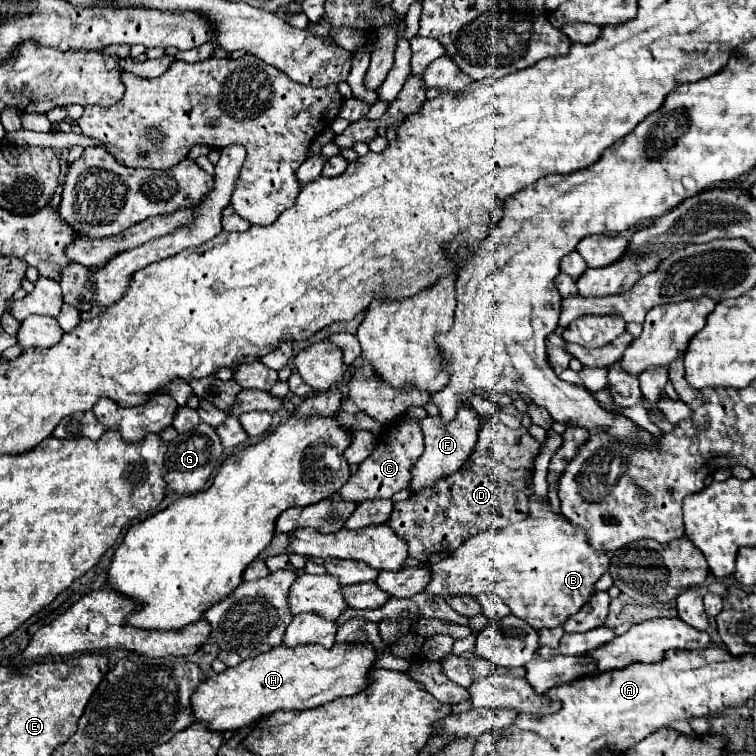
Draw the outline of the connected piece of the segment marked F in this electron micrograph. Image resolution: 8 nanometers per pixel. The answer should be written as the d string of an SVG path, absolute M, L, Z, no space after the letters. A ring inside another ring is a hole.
M466 403L462 409L458 409L454 421L450 421L450 425L442 425L440 417L426 417L420 421L422 431L424 431L424 453L422 457L414 463L412 467L412 481L410 481L410 489L414 489L416 493L432 487L436 481L440 481L446 475L452 475L454 471L458 471L462 467L462 463L470 457L476 441L478 441L478 429L480 429L480 415Z

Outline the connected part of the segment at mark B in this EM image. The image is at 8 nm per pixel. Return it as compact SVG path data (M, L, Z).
M530 495L530 517L520 523L496 529L490 527L474 537L468 537L460 549L450 555L448 559L434 563L430 567L432 581L426 587L426 593L432 595L480 595L480 593L494 593L512 609L512 615L530 623L534 629L544 627L558 627L564 625L570 615L574 615L582 605L590 601L596 593L596 581L608 571L610 559L606 553L598 553L590 547L586 531L576 529L562 517L562 513L554 513L550 505L542 503L542 497Z

